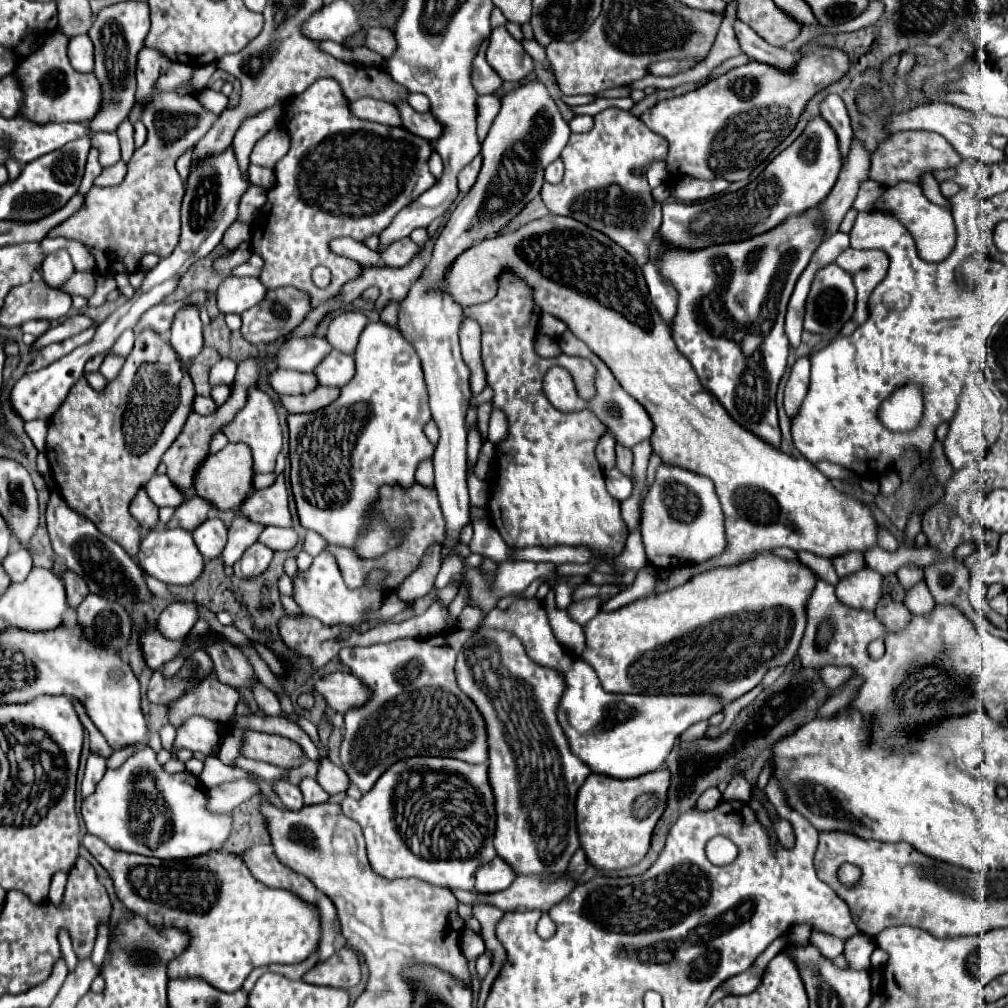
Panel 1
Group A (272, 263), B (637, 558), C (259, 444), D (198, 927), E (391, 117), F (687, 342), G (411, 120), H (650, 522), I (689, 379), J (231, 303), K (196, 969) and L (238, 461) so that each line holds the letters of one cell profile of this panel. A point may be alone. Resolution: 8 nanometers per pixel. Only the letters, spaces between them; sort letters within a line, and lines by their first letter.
A
B
C
D K
E
F
G
H
I
J
L

